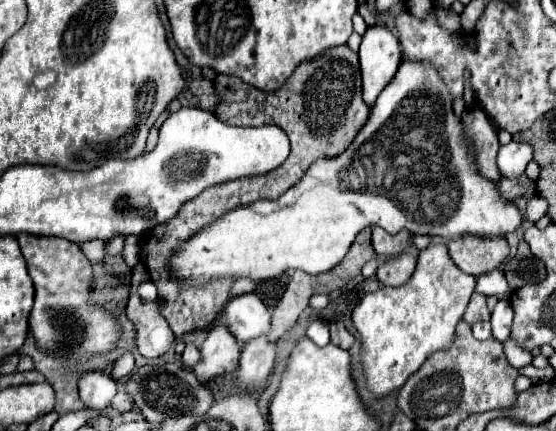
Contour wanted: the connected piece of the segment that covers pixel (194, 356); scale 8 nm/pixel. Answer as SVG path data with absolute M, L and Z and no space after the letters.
M187 343L185 351L183 351L183 363L185 363L185 367L193 367L197 361L199 361L199 349L193 343Z

